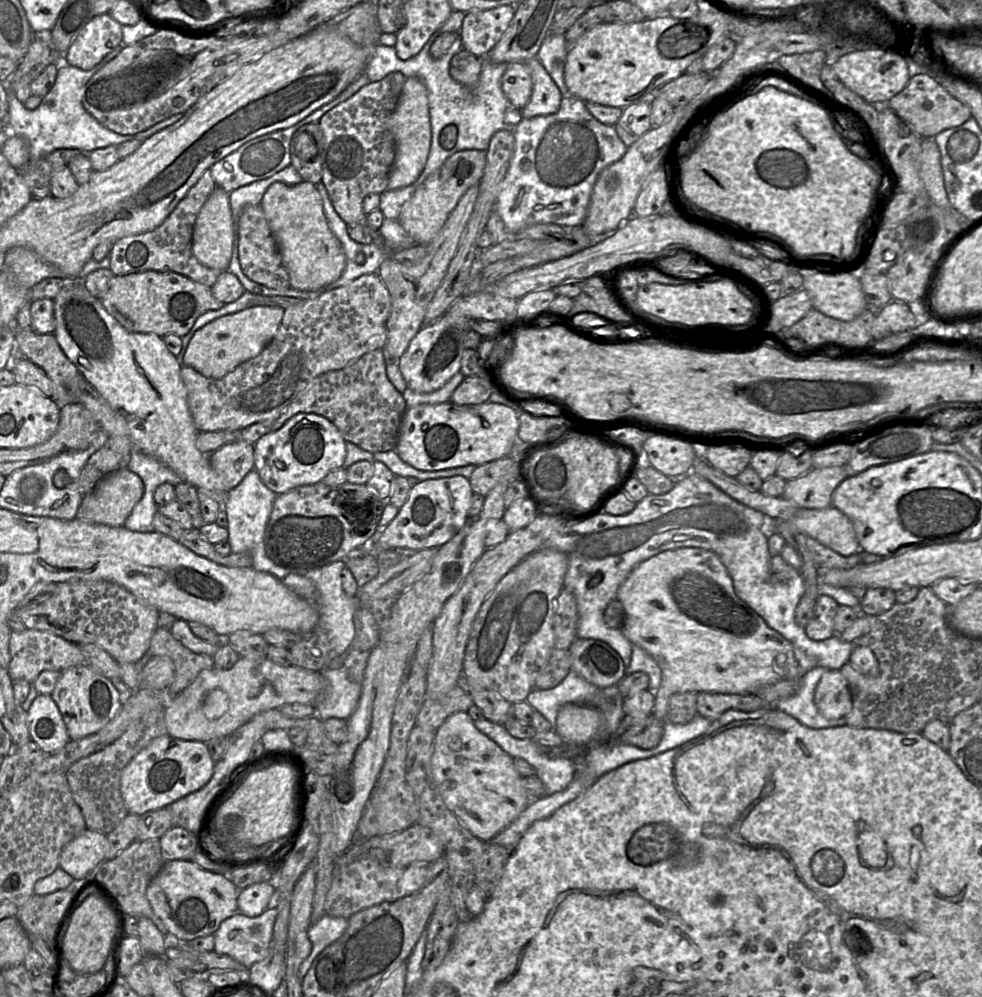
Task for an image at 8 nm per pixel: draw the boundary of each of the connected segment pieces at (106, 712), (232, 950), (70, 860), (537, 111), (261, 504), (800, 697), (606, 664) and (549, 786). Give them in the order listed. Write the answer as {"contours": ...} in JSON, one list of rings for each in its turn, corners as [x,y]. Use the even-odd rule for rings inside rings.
{"contours":[[[[86,663],[61,671],[51,697],[61,712],[70,741],[96,733],[106,726],[116,716],[124,699],[109,678]]],[[[277,900],[256,917],[237,912],[224,920],[213,934],[214,952],[227,955],[247,968],[262,961],[269,954],[277,915]]],[[[85,828],[61,851],[59,867],[80,880],[104,863],[109,850],[107,835]]],[[[537,57],[523,61],[531,75],[532,93],[528,103],[521,109],[523,118],[556,113],[563,98],[559,88]]],[[[255,469],[248,472],[242,481],[225,496],[223,508],[228,519],[228,539],[231,552],[247,553],[252,557],[252,568],[260,572],[267,572],[282,580],[286,575],[294,573],[288,568],[279,566],[266,553],[265,531],[272,512],[276,494],[261,480]]],[[[815,667],[802,678],[798,691],[777,703],[777,709],[794,717],[801,724],[815,729],[846,725],[845,717],[827,719],[822,716],[814,702],[814,694],[821,676],[829,669]]],[[[577,638],[570,653],[571,670],[600,689],[619,684],[627,674],[620,655],[601,640]]],[[[484,718],[475,720],[474,726],[513,758],[526,760],[541,780],[544,796],[564,790],[578,774],[574,760],[549,756],[532,739],[517,739],[501,724]]]]}

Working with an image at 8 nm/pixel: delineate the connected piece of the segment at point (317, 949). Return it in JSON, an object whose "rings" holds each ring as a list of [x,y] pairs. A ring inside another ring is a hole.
{"rings":[[[324,915],[317,923],[308,929],[308,938],[312,944],[309,956],[299,967],[299,978],[302,981],[315,958],[330,944],[339,939],[348,927],[348,919]]]}

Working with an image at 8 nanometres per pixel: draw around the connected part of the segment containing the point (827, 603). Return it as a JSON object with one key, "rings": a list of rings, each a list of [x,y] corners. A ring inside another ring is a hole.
{"rings":[[[818,596],[814,615],[804,628],[811,640],[822,641],[835,635],[833,621],[838,606],[839,604],[830,596]]]}

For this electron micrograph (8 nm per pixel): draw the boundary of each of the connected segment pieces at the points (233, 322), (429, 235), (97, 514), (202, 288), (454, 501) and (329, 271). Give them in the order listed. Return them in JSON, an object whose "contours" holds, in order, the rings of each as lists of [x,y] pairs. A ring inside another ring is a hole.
{"contours":[[[[255,306],[215,319],[194,333],[184,353],[182,365],[193,368],[207,378],[222,378],[257,356],[270,343],[283,315],[284,309],[280,307]]],[[[483,150],[458,151],[417,187],[411,198],[403,204],[398,218],[414,244],[427,245],[437,236],[460,198],[470,187],[480,183],[486,157],[486,151]]],[[[128,468],[120,469],[103,477],[95,488],[83,497],[76,518],[88,523],[124,526],[134,506],[142,498],[143,492],[144,484],[141,478]]],[[[152,270],[114,276],[100,302],[128,332],[153,333],[160,337],[174,334],[180,338],[189,332],[200,315],[225,305],[213,297],[210,287],[175,272]]],[[[464,476],[420,481],[411,488],[396,517],[371,539],[378,541],[383,547],[414,552],[439,548],[451,540],[467,522],[473,494],[469,479]]],[[[307,181],[295,185],[274,182],[264,193],[261,207],[289,275],[290,287],[314,291],[340,278],[347,258],[340,241],[329,228],[316,185]]]]}

